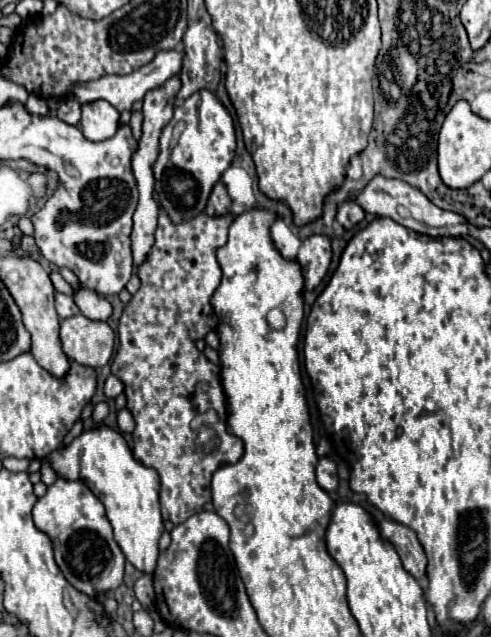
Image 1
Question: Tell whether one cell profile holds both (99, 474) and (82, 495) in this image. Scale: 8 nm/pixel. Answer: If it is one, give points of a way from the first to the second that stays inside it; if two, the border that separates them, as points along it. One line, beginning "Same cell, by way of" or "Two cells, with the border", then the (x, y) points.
Two cells, with the border (58, 476), (68, 480), (81, 480), (87, 484), (87, 487), (93, 491), (97, 499), (103, 503), (115, 539)

